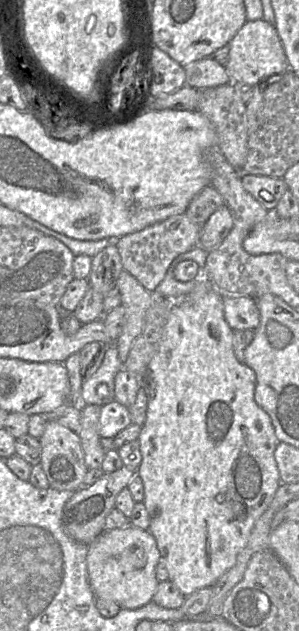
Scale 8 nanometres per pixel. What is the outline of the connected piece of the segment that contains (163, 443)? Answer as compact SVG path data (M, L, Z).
M203 279L183 298L172 299L172 308L163 330L159 347L140 377L141 386L147 396L146 419L138 437L141 463L137 474L144 486L143 503L149 514L148 530L154 536L159 553L166 560L169 580L186 597L205 587L212 587L218 579L232 568L238 554L245 548L257 519L265 512L281 484L274 457L279 444L270 416L254 399L256 373L244 362L240 362L233 351L233 329L224 316L223 294L208 280Z

